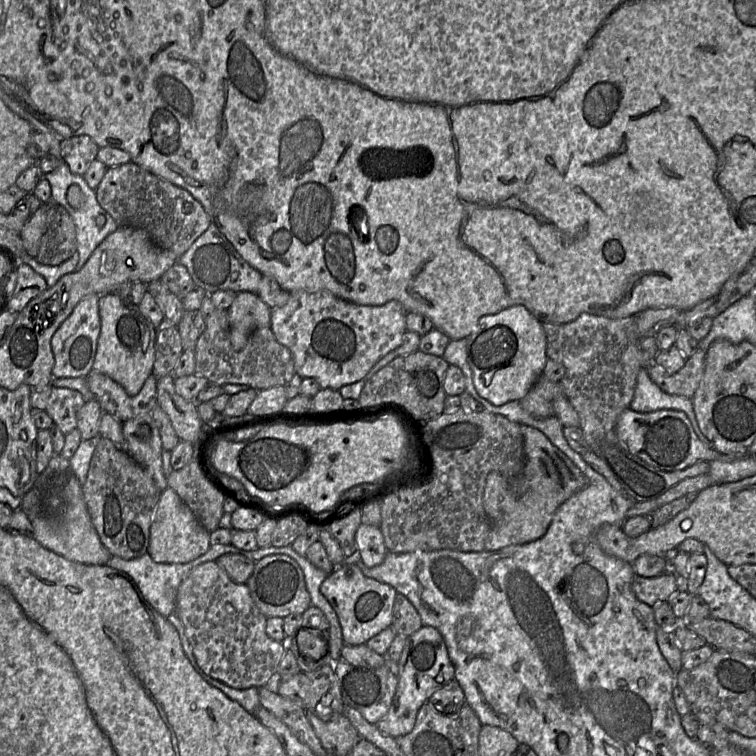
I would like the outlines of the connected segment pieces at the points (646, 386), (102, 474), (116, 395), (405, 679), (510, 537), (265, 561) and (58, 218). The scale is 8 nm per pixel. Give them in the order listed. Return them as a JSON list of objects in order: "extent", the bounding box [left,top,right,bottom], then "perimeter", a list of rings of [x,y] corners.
[{"extent":[629,367,711,448],"perimeter":[[[646,367],[638,373],[636,388],[629,408],[636,412],[648,413],[656,410],[683,411],[689,418],[699,440],[708,448],[711,443],[700,430],[691,398],[671,395],[662,391],[650,378]]]},{"extent":[82,437,162,560],"perimeter":[[[100,437],[82,492],[91,522],[101,543],[112,556],[131,560],[147,553],[150,528],[162,492],[151,475],[126,450]]]},{"extent":[86,371,158,423],"perimeter":[[[92,371],[86,377],[86,381],[88,388],[93,395],[93,399],[99,403],[103,413],[112,415],[122,423],[139,415],[151,413],[155,407],[158,406],[156,387],[157,379],[153,373],[146,379],[141,390],[135,396],[128,395],[121,385],[107,375],[99,372]]]},{"extent":[375,625,454,738],"perimeter":[[[423,625],[407,637],[398,660],[398,684],[388,712],[375,724],[385,735],[393,738],[412,731],[420,707],[430,695],[454,679],[454,666],[448,656],[446,644],[440,632]]]},{"extent":[483,424,587,551],"perimeter":[[[523,424],[520,428],[524,440],[524,465],[520,474],[510,479],[493,471],[486,478],[483,507],[491,529],[485,551],[522,545],[541,538],[559,506],[587,485],[586,476],[541,431]]]},{"extent":[246,555,312,618],"perimeter":[[[269,555],[257,561],[246,584],[255,605],[267,618],[302,614],[312,605],[303,572],[297,562],[287,555]]]},{"extent":[35,202,77,266],"perimeter":[[[54,202],[44,204],[47,204],[46,230],[35,258],[42,265],[57,266],[77,251],[76,226],[63,206]]]}]

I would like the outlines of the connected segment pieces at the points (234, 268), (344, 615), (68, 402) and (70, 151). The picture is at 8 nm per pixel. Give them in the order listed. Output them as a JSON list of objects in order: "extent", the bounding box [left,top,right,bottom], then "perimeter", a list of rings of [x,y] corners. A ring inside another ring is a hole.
[{"extent":[178,223,263,294],"perimeter":[[[212,223],[178,258],[178,263],[187,268],[195,285],[203,288],[207,294],[219,290],[246,291],[257,294],[263,276],[241,257],[230,241]]]},{"extent":[320,563,397,645],"perimeter":[[[355,563],[336,566],[322,582],[320,592],[337,614],[346,645],[365,644],[392,624],[397,591],[388,584],[366,577]]]},{"extent":[30,384,85,435],"perimeter":[[[52,384],[44,389],[32,389],[30,395],[32,409],[45,411],[64,435],[77,427],[77,412],[85,402],[80,392]]]},{"extent":[60,135,99,176],"perimeter":[[[88,135],[62,139],[60,148],[61,159],[68,164],[71,172],[82,176],[96,159],[99,150],[99,146]]]}]

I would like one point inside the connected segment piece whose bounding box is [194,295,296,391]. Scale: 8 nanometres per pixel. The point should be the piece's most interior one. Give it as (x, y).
(263, 363)

